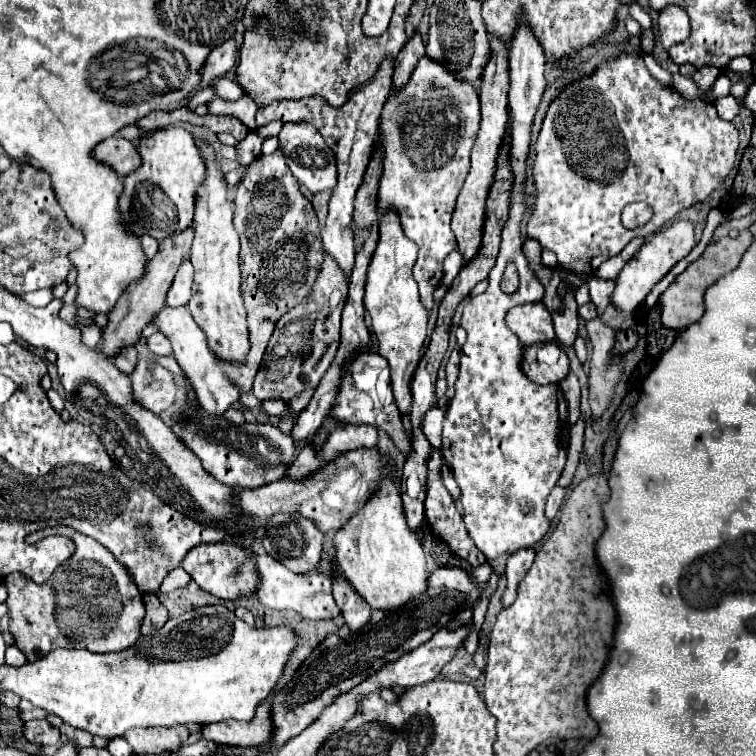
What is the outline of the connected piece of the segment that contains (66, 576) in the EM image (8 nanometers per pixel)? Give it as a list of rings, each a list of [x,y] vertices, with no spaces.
[[[54,526],[32,532],[28,540],[40,540],[40,536],[62,534],[68,536],[76,552],[58,568],[58,572],[44,584],[14,576],[8,584],[8,614],[10,634],[16,646],[28,660],[40,660],[50,650],[62,648],[88,648],[90,652],[120,652],[140,640],[140,624],[144,620],[144,604],[138,588],[132,584],[124,566],[102,548],[96,540],[68,528]]]

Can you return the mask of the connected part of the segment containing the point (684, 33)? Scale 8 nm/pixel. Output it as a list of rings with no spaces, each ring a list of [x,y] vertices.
[[[668,6],[658,16],[658,44],[662,50],[670,50],[670,46],[680,44],[690,34],[688,14],[680,6]]]

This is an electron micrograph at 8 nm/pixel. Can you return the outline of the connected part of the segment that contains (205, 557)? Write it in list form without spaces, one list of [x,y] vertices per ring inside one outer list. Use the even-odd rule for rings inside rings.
[[[236,540],[198,544],[196,548],[192,548],[192,552],[188,552],[188,556],[184,556],[180,566],[204,592],[214,594],[222,600],[236,602],[242,598],[252,598],[252,588],[256,588],[256,572],[252,572],[252,558],[248,554],[250,552]]]

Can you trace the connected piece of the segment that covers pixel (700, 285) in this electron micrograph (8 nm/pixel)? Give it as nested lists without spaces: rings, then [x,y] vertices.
[[[742,230],[740,236],[734,240],[718,240],[718,242],[708,244],[706,250],[702,252],[702,256],[698,260],[694,260],[692,264],[688,264],[688,268],[674,278],[674,282],[668,286],[668,290],[664,290],[660,294],[658,304],[662,308],[662,312],[660,312],[662,324],[666,324],[666,328],[682,330],[688,324],[696,322],[704,314],[704,290],[712,282],[716,282],[716,278],[720,278],[722,274],[732,272],[740,264],[740,258],[750,244],[752,244],[750,230]]]

